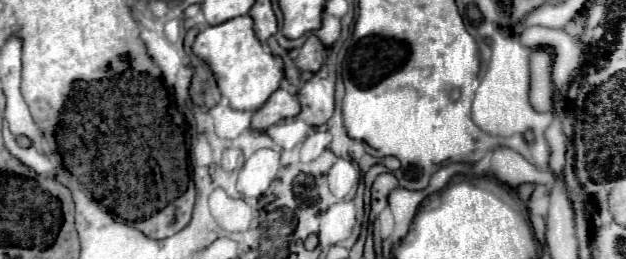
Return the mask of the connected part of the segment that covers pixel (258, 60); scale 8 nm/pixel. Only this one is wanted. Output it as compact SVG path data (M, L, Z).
M237 16L233 20L203 28L193 42L193 52L201 60L209 62L209 66L217 74L217 82L221 82L221 94L235 110L261 108L265 100L281 86L283 64L257 40L251 16Z

